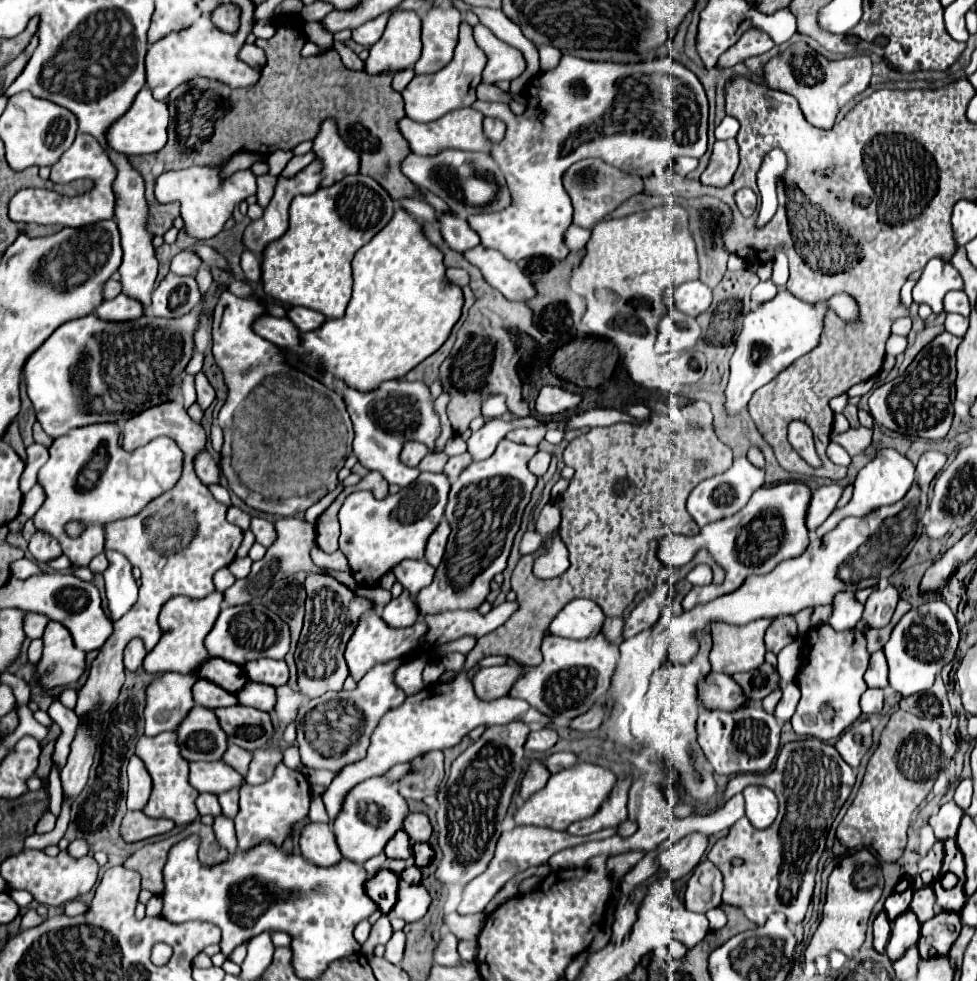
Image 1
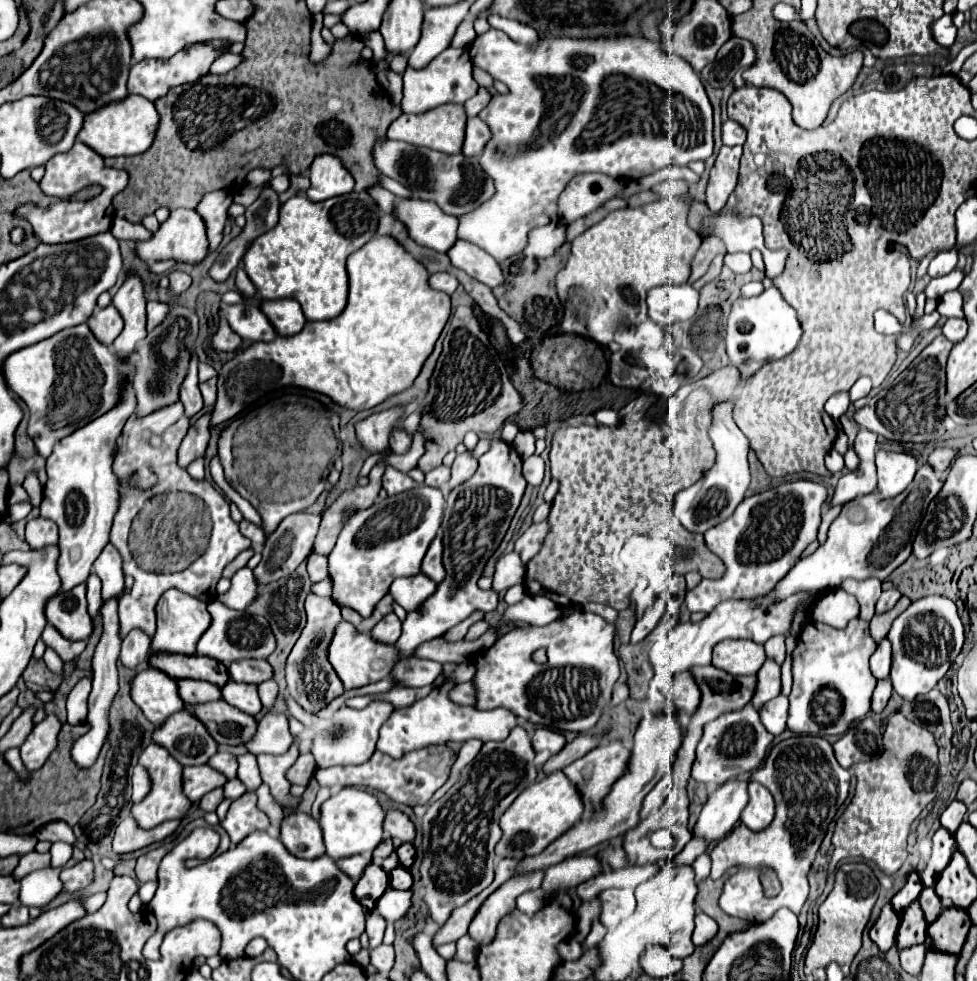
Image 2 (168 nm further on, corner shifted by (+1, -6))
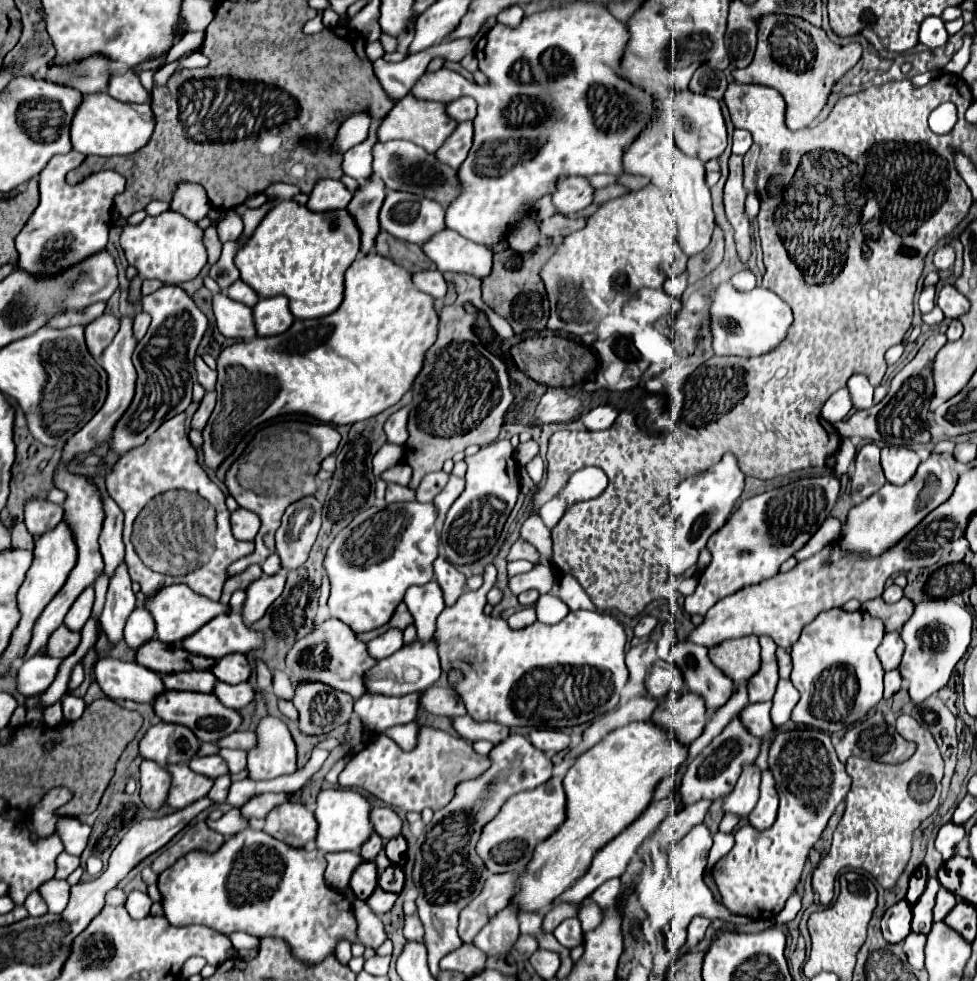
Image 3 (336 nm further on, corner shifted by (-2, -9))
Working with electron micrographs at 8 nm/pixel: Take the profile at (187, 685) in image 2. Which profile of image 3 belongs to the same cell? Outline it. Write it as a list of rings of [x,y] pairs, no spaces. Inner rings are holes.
[[[184,671],[180,675],[164,675],[166,689],[174,691],[198,691],[198,693],[214,693],[218,679],[210,671]]]

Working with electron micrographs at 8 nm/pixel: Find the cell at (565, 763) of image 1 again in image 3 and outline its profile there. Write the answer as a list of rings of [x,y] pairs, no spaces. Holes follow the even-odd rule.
[[[650,721],[630,723],[626,727],[620,727],[604,737],[602,743],[594,745],[586,753],[582,753],[576,763],[568,769],[564,777],[564,791],[566,791],[566,821],[562,823],[562,829],[552,835],[552,839],[546,839],[536,847],[536,855],[526,867],[526,871],[520,877],[520,891],[514,897],[518,901],[518,907],[522,911],[546,911],[550,909],[552,899],[556,899],[562,891],[566,891],[592,863],[592,855],[608,843],[608,839],[614,839],[648,803],[652,801],[654,787],[662,781],[664,775],[676,773],[676,769],[682,765],[682,761],[688,755],[688,747],[680,745],[668,731],[656,729]]]

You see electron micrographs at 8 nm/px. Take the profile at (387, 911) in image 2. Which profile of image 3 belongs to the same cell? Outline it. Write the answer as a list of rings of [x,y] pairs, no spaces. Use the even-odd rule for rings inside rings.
[[[378,887],[366,903],[368,903],[368,907],[370,907],[376,915],[384,915],[384,913],[388,913],[388,911],[394,907],[396,899],[398,899],[396,893],[386,893],[386,891],[382,891],[382,889]]]

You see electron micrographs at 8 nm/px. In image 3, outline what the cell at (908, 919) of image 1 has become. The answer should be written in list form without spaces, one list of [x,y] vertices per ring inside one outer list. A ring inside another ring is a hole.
[[[930,877],[926,883],[924,893],[920,895],[920,899],[916,901],[916,905],[912,905],[912,931],[914,933],[924,933],[928,935],[930,927],[932,927],[932,907],[934,907],[934,897],[940,889],[940,881],[936,877]]]

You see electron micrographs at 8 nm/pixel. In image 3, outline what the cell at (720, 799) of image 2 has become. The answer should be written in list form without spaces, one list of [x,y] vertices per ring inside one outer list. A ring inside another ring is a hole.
[[[744,767],[734,789],[722,797],[722,811],[734,813],[736,817],[746,819],[748,811],[752,811],[752,807],[756,807],[758,785],[760,785],[758,767]]]

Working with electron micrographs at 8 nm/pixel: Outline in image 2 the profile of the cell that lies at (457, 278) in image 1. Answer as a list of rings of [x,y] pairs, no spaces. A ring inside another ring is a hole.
[[[437,272],[437,274],[429,276],[429,286],[435,288],[435,290],[441,290],[445,294],[453,294],[455,288],[459,286],[459,282],[457,282],[455,276],[451,276],[447,272]]]

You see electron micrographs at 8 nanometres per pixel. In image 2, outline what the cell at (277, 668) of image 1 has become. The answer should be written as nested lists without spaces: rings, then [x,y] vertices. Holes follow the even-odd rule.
[[[237,660],[229,666],[229,678],[235,682],[261,684],[273,678],[273,668],[267,660]]]

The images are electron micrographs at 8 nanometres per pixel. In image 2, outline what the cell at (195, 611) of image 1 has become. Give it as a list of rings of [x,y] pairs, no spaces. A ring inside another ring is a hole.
[[[177,588],[167,590],[157,606],[157,632],[151,638],[151,652],[177,652],[177,654],[193,654],[195,644],[201,638],[201,634],[209,628],[211,624],[211,614],[207,612],[207,604],[201,602],[199,598],[193,598]]]

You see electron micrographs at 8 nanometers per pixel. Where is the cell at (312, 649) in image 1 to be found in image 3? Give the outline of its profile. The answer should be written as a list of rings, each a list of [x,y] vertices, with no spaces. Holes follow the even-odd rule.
[[[306,681],[298,683],[292,703],[300,713],[298,727],[306,735],[322,735],[348,723],[354,699],[326,683]]]

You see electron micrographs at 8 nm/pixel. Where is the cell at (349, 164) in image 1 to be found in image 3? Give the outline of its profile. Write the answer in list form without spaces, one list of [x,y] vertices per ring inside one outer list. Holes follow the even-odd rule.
[[[320,179],[316,181],[316,187],[312,189],[306,205],[312,211],[330,211],[330,209],[342,209],[350,201],[352,201],[352,193],[346,189],[342,181]]]

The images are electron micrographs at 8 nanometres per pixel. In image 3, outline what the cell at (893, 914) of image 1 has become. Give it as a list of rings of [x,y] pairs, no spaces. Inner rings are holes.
[[[920,867],[920,869],[916,869],[916,873],[910,877],[910,887],[908,887],[906,901],[908,901],[908,903],[916,903],[916,899],[922,895],[924,887],[926,887],[926,867]]]

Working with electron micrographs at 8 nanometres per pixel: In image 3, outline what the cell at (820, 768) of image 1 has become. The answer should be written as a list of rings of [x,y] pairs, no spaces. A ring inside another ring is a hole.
[[[816,729],[778,733],[770,745],[768,769],[776,779],[779,795],[774,825],[764,831],[742,825],[734,833],[734,847],[712,871],[724,907],[734,915],[746,915],[754,921],[770,919],[784,909],[784,903],[798,887],[810,849],[850,789],[850,777],[844,763],[836,757],[830,735]]]

